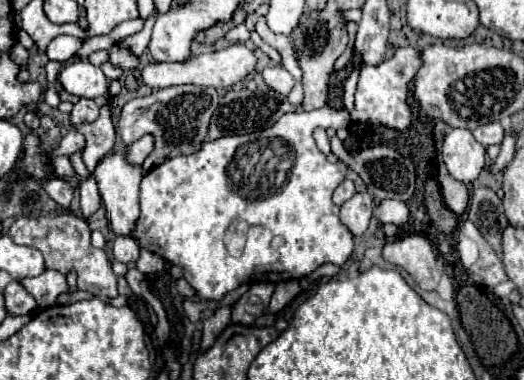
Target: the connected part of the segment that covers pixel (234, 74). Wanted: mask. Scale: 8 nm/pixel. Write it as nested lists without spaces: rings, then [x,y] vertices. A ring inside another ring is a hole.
[[[231,44],[225,50],[191,56],[183,62],[151,62],[141,70],[141,82],[153,90],[169,88],[169,86],[181,86],[181,84],[197,84],[197,86],[213,86],[213,88],[229,88],[237,82],[241,82],[249,72],[255,68],[255,54],[245,44]]]

